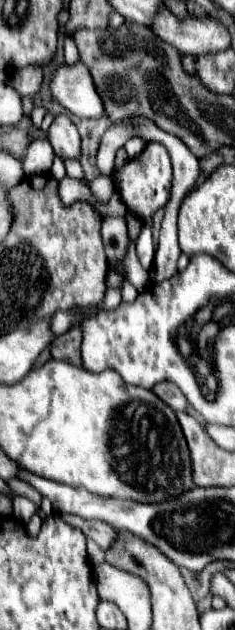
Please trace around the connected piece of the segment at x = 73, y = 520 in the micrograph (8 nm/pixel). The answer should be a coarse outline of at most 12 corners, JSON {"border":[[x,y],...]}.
{"border":[[60,515],[94,539],[104,551],[118,539],[118,531],[98,519]]}

